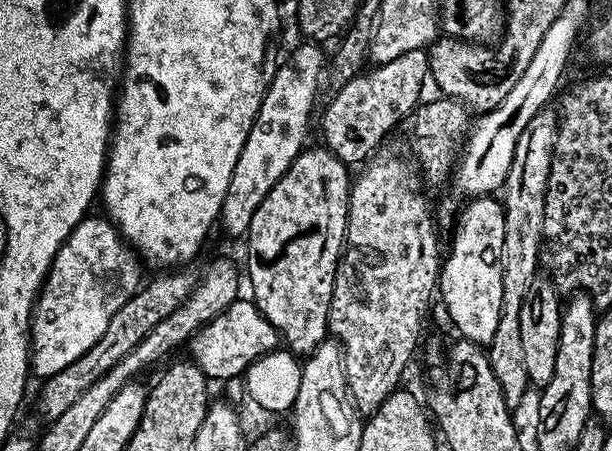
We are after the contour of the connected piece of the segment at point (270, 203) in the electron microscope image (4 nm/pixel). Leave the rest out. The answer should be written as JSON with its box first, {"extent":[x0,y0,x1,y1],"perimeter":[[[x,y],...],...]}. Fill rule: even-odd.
{"extent":[244,146,352,358],"perimeter":[[[310,146],[299,153],[292,162],[290,169],[280,178],[280,182],[276,182],[276,186],[272,186],[272,190],[268,190],[268,198],[264,198],[264,202],[260,202],[256,214],[252,214],[252,226],[248,226],[244,237],[244,243],[246,243],[244,276],[245,279],[246,276],[250,279],[251,293],[249,292],[249,295],[252,297],[254,305],[264,314],[264,318],[268,318],[268,322],[272,322],[272,326],[278,331],[281,343],[289,351],[302,358],[315,352],[328,336],[328,310],[330,309],[330,299],[332,298],[334,275],[338,269],[338,259],[342,257],[342,246],[346,238],[346,206],[350,198],[350,186],[352,183],[351,169],[340,158],[336,158],[336,154],[332,154],[329,148],[325,146],[317,147],[311,148]]]}

